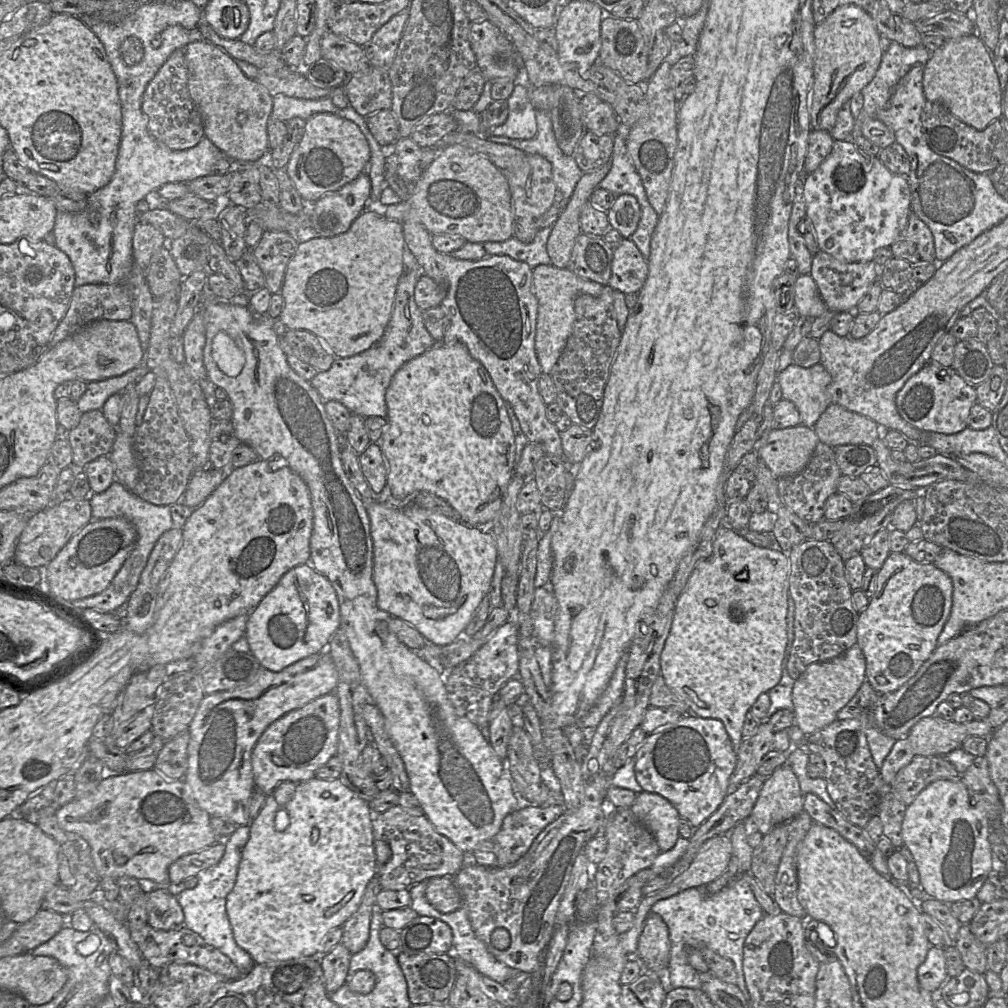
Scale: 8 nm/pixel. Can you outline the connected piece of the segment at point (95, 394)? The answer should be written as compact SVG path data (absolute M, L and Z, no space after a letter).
M143 364L123 375L87 382L86 390L76 402L81 413L101 410L105 401L113 394L120 393L128 385L134 384L146 371Z

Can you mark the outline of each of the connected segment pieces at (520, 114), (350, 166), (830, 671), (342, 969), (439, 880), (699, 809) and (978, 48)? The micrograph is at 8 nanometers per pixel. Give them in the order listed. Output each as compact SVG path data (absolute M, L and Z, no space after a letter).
M525 78L516 81L514 90L507 99L508 118L502 125L494 127L489 136L529 140L537 135L536 109L529 101L528 89Z
M321 112L306 120L305 133L285 170L303 201L314 204L324 195L337 191L366 172L370 159L369 143L356 123L329 112Z
M858 644L834 659L810 664L795 680L792 689L794 724L805 736L831 724L837 719L837 713L854 697L865 680L866 661Z
M340 942L330 952L319 957L325 990L331 994L346 983L351 953Z
M453 876L429 878L425 892L427 901L441 913L455 911L462 904L458 889L453 883Z
M683 715L676 722L647 734L637 749L635 762L635 778L643 791L663 796L696 829L728 794L737 752L720 720Z
M976 35L945 39L945 43L931 53L923 73L923 92L928 101L940 103L955 117L977 130L985 129L991 122L1000 119L1002 113L1002 90L997 73L982 40Z

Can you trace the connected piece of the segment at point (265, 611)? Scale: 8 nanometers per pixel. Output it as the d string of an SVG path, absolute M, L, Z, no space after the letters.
M311 564L287 571L276 586L249 613L245 637L261 666L280 672L295 662L326 650L341 625L339 602L328 579Z

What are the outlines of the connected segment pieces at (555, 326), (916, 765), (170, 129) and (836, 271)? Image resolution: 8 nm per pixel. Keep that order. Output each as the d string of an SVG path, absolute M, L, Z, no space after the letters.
M552 264L536 266L532 271L532 281L533 293L538 301L535 351L542 373L550 374L572 332L575 321L575 299L581 294L599 296L603 285L582 278L569 268L558 268Z
M914 756L891 783L891 791L909 806L931 783L938 780L957 780L961 776L944 756Z
M184 48L175 50L149 82L143 94L142 110L147 115L152 136L172 150L192 148L205 136L201 114L188 89Z
M819 250L812 259L811 276L828 310L853 312L869 288L879 280L879 269L873 261L845 262Z

